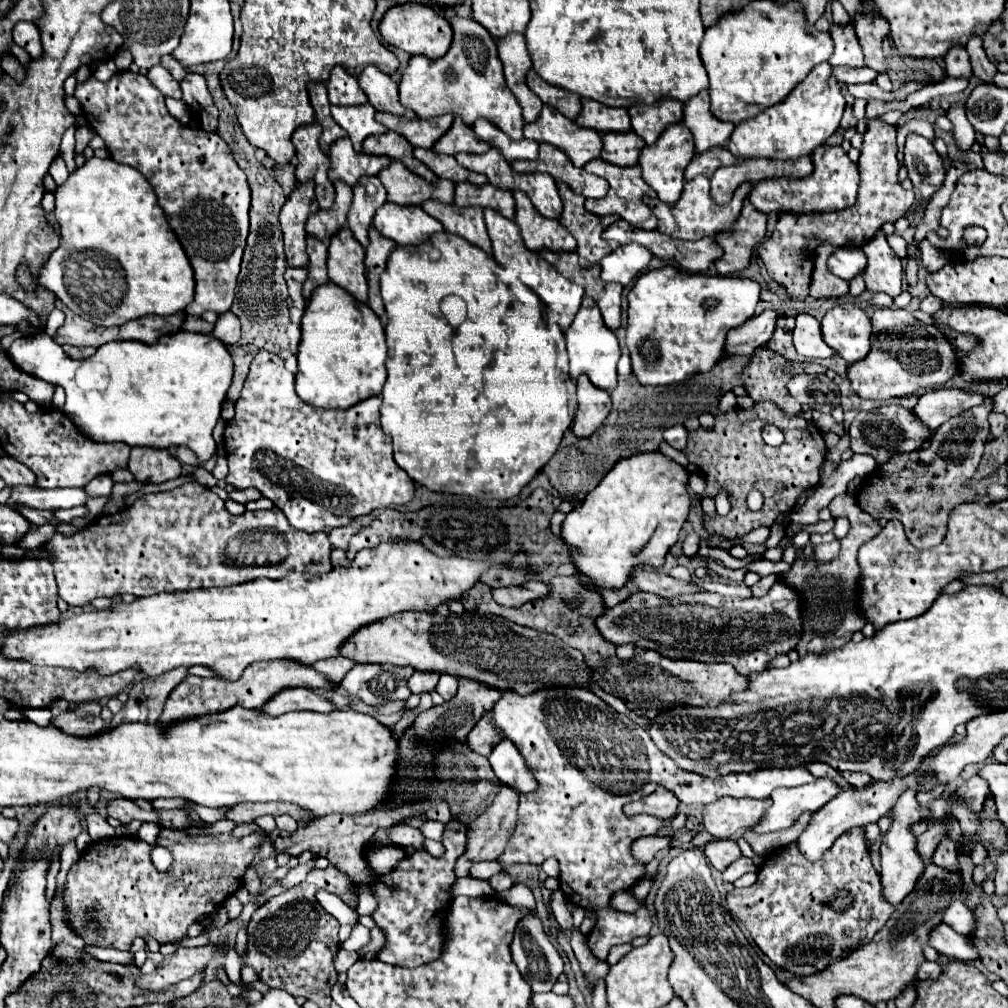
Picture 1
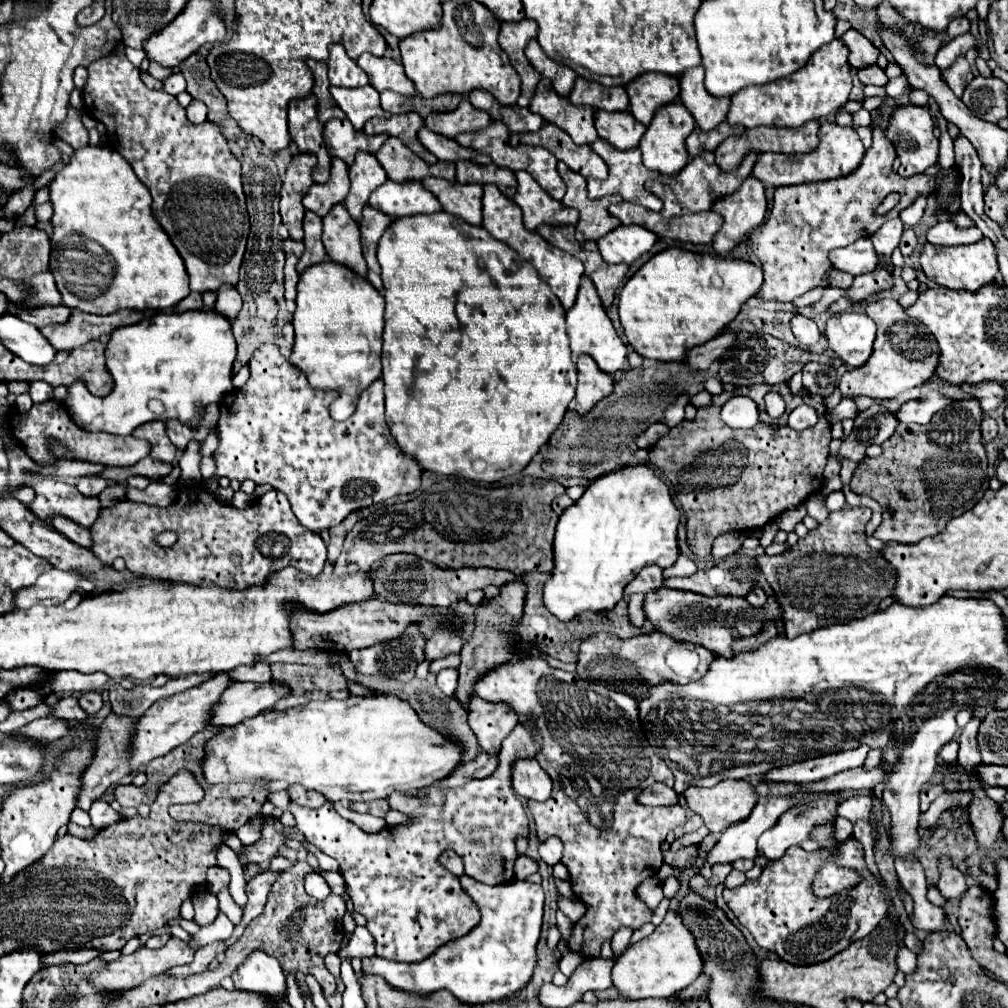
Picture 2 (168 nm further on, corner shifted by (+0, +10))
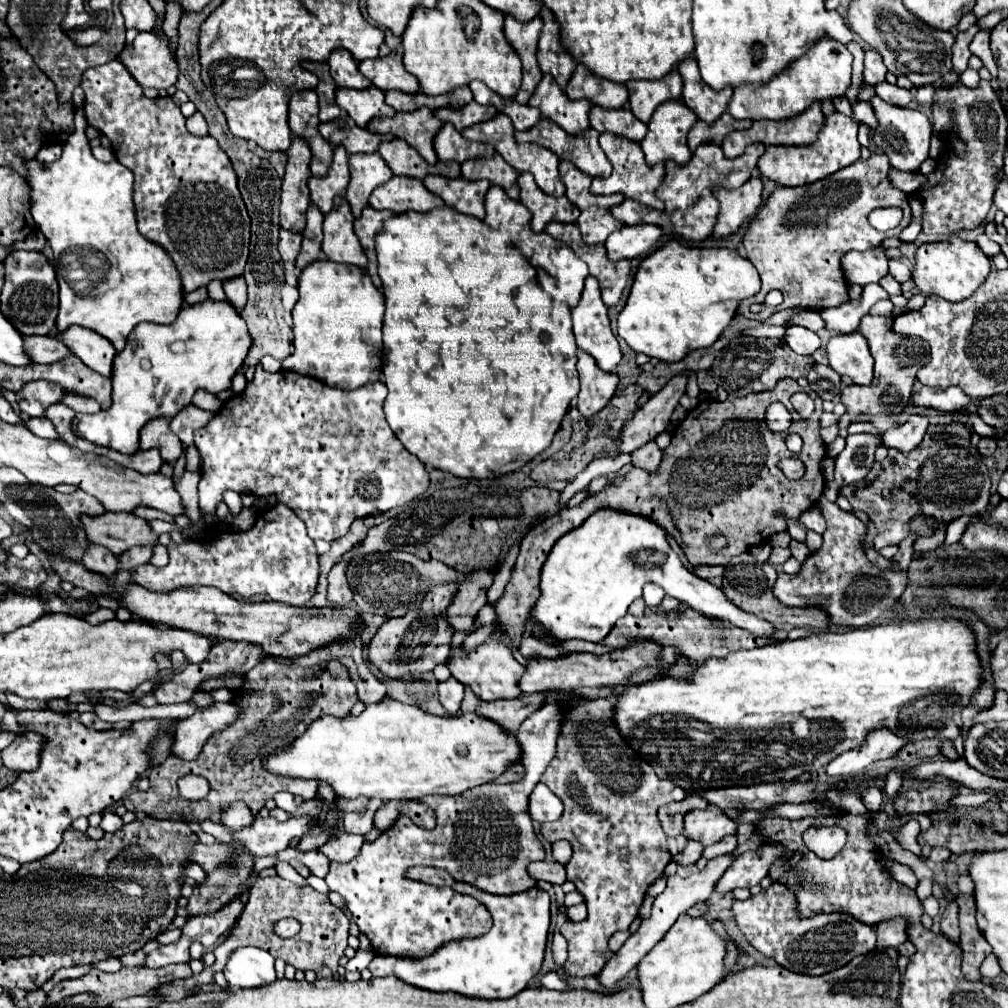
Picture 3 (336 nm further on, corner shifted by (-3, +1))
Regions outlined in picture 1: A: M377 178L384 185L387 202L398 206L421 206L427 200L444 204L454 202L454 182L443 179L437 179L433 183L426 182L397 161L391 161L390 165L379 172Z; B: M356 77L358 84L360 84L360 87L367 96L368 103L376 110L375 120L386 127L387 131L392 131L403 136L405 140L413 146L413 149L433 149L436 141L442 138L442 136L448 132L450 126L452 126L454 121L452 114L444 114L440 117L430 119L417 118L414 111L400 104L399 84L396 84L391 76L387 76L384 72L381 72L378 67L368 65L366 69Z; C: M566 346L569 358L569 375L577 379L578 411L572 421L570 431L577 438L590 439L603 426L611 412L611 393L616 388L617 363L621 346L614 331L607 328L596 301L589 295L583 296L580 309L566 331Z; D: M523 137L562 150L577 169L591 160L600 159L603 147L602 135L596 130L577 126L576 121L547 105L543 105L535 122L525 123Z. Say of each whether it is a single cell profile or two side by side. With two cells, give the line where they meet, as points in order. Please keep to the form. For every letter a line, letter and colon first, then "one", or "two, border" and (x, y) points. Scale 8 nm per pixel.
A: one
B: two, border (376, 113), (381, 111), (406, 118), (415, 117)
C: two, border (577, 379), (583, 374), (594, 385), (610, 393)
D: one

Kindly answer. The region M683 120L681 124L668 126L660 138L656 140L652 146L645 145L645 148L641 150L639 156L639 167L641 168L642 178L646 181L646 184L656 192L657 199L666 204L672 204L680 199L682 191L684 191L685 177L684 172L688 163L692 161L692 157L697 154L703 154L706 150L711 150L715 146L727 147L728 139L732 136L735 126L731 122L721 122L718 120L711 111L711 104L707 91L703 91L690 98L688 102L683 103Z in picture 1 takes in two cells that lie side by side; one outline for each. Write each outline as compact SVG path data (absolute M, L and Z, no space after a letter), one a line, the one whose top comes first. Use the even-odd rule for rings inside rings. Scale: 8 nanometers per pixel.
M703 91L683 103L682 124L692 132L697 154L703 154L715 146L727 147L735 126L731 122L721 122L711 111L707 91Z
M684 124L668 126L652 146L645 145L639 156L639 167L646 184L656 192L657 199L672 204L680 199L684 191L684 172L696 154L692 132Z

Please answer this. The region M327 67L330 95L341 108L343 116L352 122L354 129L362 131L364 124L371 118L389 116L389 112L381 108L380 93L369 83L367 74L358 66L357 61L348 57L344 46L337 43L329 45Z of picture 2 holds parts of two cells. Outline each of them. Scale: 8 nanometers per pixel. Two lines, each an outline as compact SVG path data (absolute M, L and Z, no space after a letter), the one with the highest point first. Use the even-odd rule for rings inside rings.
M341 44L329 45L327 67L327 75L332 86L361 88L369 84L367 74L358 66L357 61L348 57Z
M370 83L361 88L330 85L329 92L343 116L352 122L356 130L362 131L371 118L389 116L389 112L381 108L380 93Z

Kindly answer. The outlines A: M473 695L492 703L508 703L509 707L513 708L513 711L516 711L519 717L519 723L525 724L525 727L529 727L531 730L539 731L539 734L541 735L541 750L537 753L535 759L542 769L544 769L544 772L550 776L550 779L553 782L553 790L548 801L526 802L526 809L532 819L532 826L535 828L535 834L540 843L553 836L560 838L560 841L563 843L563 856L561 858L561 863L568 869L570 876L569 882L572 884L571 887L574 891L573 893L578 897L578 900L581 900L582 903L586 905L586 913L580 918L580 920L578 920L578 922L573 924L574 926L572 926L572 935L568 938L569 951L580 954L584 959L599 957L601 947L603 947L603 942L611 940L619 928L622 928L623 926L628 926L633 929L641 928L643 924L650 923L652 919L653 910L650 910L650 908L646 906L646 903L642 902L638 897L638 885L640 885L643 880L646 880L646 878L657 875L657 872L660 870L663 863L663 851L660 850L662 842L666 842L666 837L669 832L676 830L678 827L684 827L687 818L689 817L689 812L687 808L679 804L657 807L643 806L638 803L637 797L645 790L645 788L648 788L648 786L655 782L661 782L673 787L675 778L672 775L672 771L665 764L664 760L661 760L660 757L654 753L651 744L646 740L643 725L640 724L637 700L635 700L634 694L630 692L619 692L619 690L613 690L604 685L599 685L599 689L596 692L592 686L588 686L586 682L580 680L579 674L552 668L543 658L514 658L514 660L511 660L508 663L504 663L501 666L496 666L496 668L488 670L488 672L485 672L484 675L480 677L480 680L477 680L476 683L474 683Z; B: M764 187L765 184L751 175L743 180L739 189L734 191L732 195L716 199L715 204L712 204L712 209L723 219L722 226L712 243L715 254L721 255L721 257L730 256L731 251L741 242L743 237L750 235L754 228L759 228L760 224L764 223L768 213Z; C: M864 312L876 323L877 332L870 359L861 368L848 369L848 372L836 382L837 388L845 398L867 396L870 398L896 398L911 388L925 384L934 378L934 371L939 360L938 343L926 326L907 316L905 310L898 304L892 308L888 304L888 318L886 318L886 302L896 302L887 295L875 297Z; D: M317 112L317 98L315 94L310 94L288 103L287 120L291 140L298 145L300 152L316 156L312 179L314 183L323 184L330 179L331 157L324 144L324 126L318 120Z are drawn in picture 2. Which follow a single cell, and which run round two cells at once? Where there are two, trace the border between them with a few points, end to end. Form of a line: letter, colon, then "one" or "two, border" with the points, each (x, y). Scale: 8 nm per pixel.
A: one
B: one
C: one
D: one

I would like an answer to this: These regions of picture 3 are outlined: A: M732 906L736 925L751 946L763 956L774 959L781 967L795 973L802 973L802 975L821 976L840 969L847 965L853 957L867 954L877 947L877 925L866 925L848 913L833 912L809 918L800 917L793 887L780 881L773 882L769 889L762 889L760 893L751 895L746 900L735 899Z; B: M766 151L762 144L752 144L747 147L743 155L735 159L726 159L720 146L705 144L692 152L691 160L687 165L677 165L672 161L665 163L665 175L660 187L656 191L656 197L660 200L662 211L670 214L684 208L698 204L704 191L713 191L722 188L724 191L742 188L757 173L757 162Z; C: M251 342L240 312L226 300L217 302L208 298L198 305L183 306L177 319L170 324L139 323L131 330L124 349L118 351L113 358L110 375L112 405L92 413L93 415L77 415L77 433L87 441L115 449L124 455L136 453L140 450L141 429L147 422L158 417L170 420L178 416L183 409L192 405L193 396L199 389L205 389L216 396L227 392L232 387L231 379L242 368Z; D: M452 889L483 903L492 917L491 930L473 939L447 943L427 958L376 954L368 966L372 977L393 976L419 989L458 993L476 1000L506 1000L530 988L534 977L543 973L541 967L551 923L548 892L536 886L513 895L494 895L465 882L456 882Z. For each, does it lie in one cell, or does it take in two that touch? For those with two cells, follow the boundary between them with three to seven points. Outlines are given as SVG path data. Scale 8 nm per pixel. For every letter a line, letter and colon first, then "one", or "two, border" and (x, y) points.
A: one
B: one
C: one
D: one

